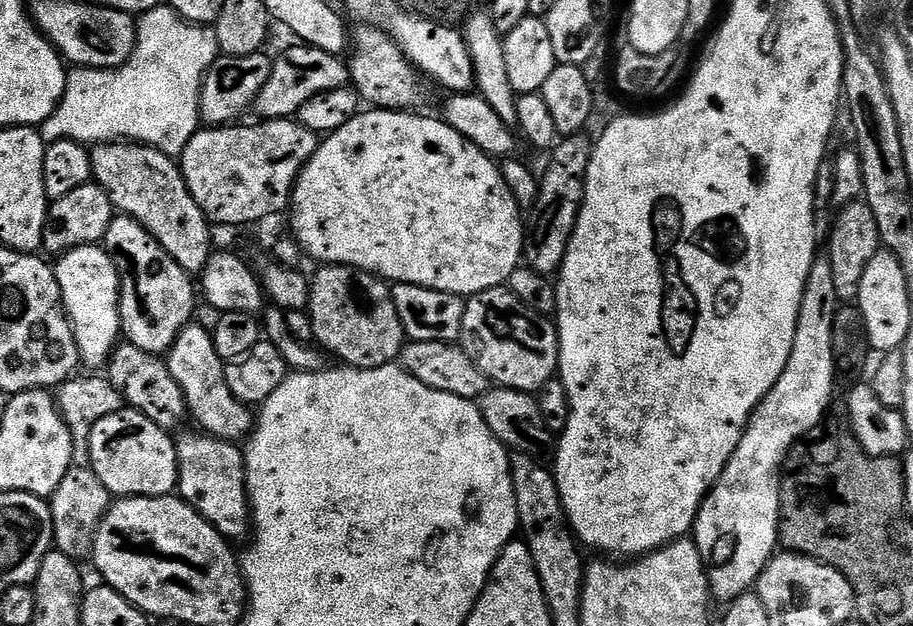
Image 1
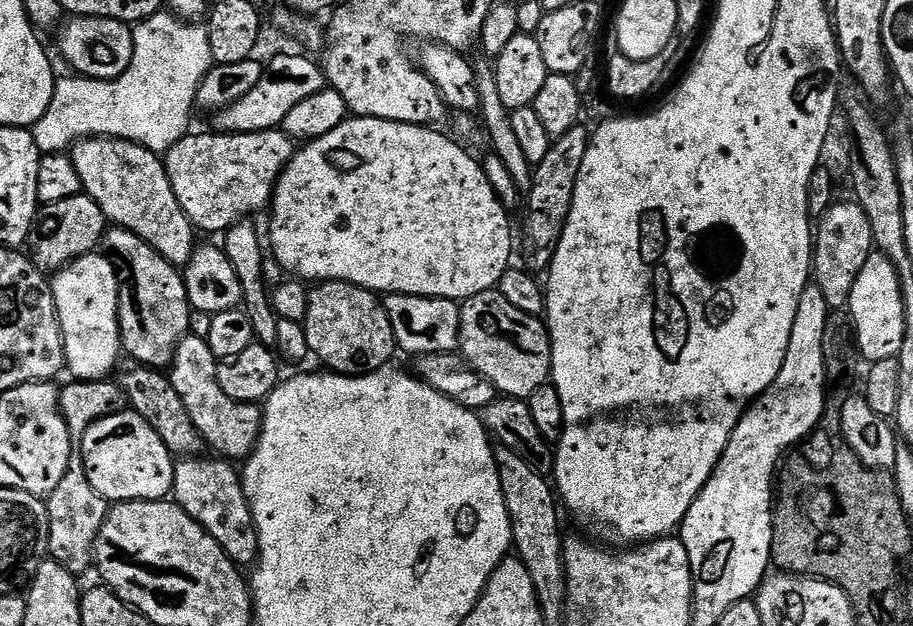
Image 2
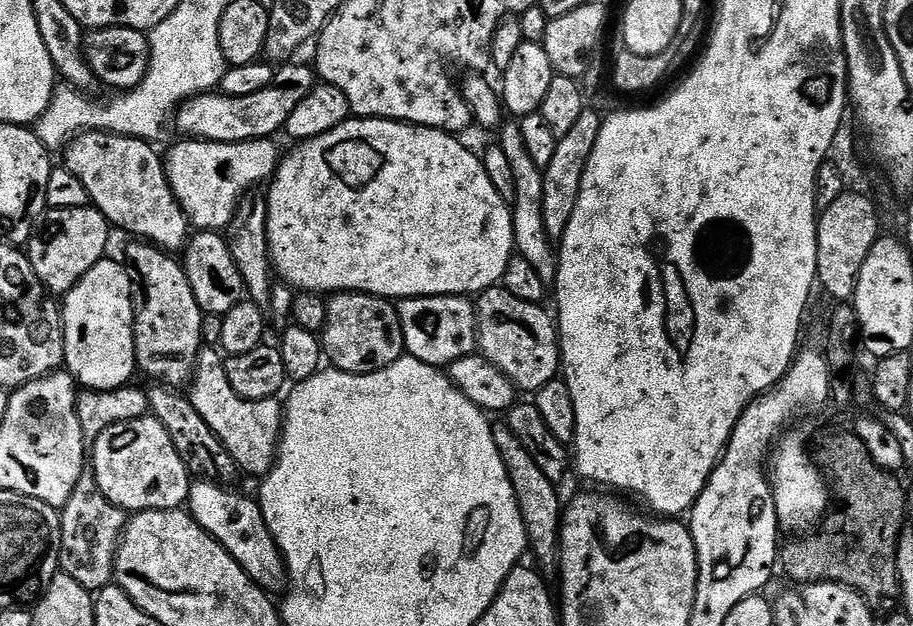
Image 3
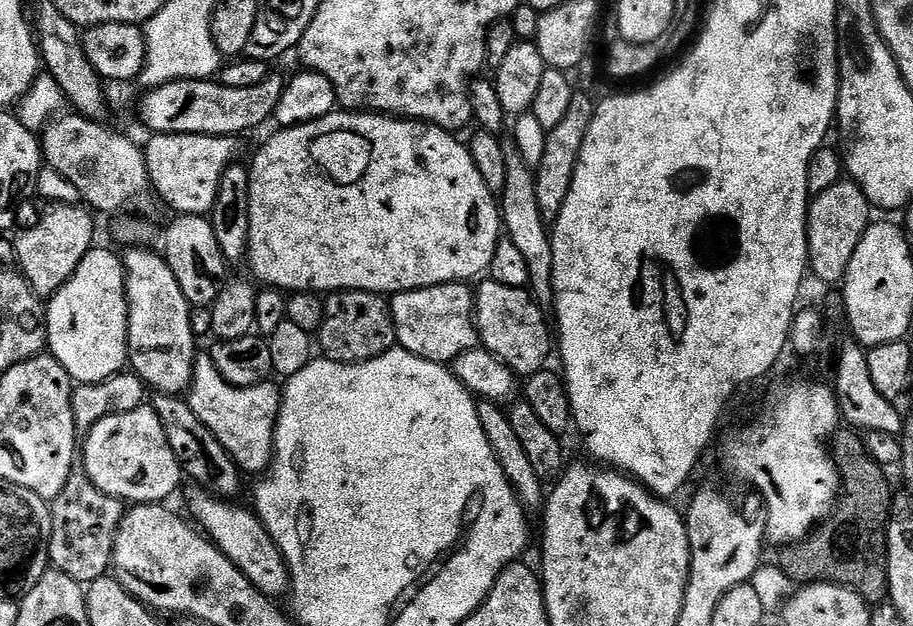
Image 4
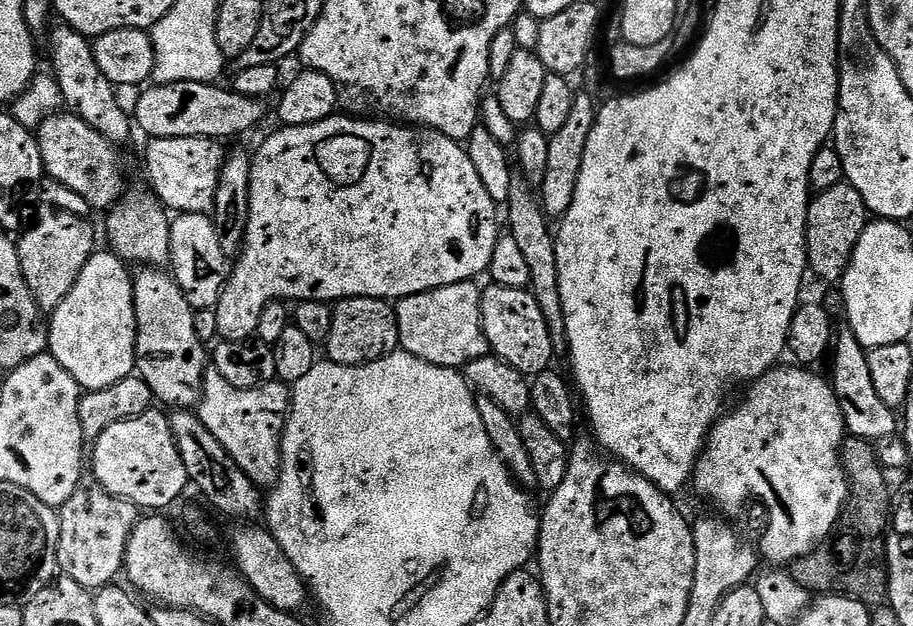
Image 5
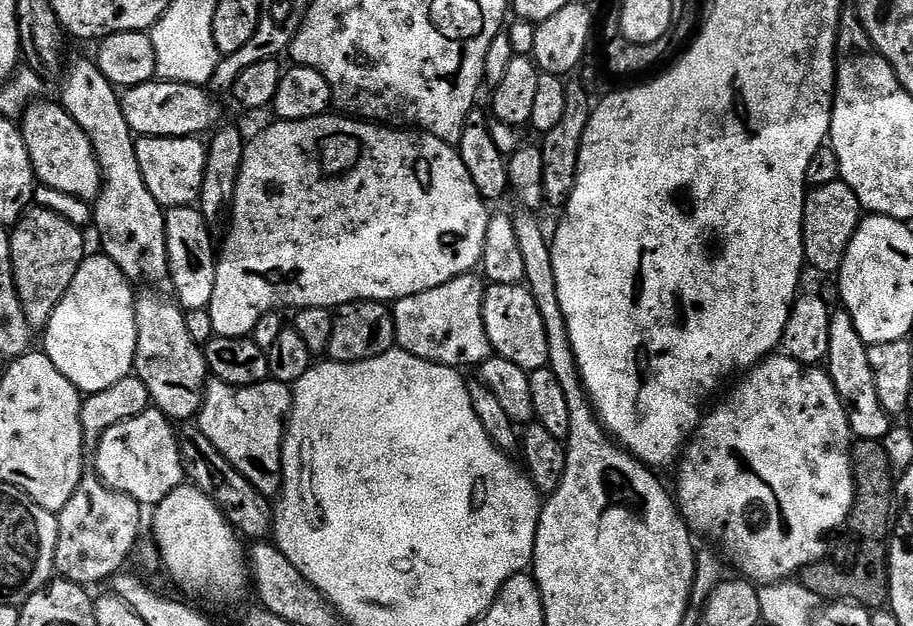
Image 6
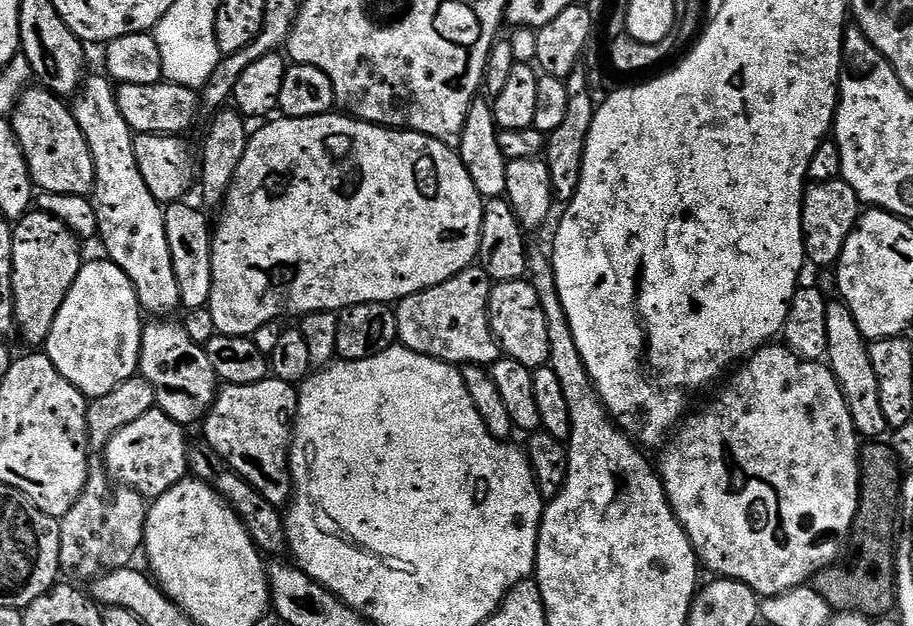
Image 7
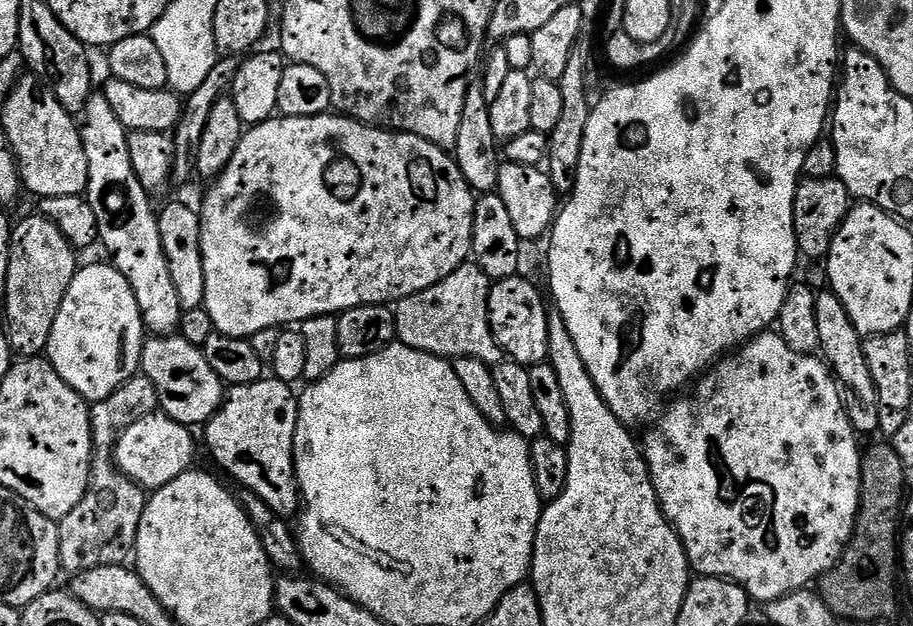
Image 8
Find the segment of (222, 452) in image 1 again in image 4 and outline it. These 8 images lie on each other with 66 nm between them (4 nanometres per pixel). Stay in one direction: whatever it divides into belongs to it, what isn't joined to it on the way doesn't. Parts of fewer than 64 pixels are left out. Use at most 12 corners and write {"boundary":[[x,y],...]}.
{"boundary":[[196,486],[191,519],[264,596],[287,597],[280,547],[251,507]]}

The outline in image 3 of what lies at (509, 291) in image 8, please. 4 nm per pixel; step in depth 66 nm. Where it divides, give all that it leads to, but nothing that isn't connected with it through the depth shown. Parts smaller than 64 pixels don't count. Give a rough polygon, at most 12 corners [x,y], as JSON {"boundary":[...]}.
{"boundary":[[475,297],[479,351],[534,394],[562,368],[544,306]]}

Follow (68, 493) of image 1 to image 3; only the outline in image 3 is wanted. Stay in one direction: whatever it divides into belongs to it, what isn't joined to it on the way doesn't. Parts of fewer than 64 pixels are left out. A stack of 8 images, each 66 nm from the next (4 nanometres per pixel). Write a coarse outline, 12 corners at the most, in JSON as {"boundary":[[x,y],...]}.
{"boundary":[[95,476],[58,512],[59,567],[83,588],[114,580],[124,509]]}

